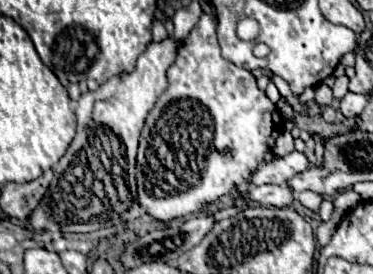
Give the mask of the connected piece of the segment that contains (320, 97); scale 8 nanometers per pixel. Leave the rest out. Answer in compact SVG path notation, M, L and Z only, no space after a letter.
M325 82L315 88L315 102L317 102L319 106L329 106L329 104L333 104L333 92L331 92L331 88L329 88Z

